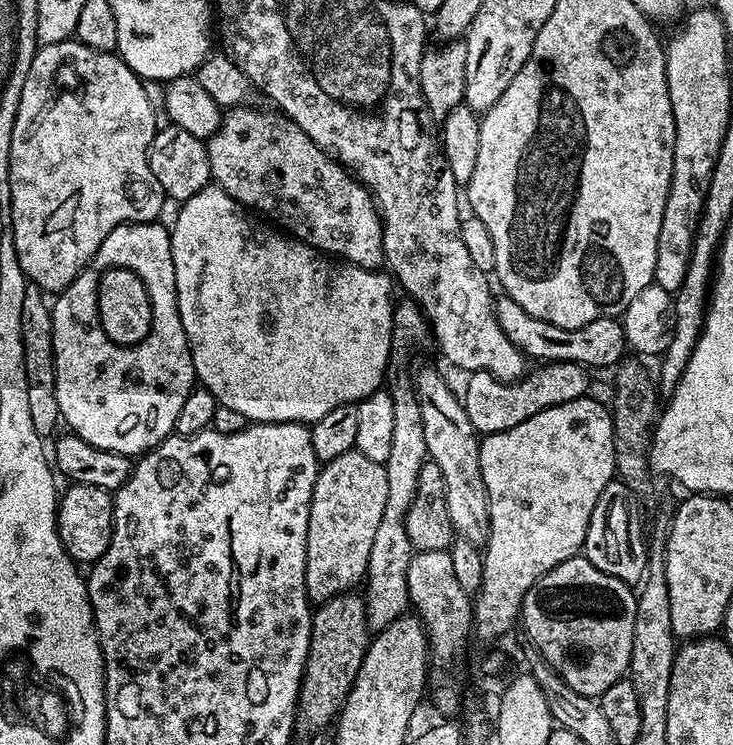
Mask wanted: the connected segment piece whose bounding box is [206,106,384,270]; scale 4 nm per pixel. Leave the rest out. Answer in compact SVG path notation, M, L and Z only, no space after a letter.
M256 106L227 109L218 130L208 137L206 143L215 187L226 190L226 194L230 194L230 198L237 200L245 210L261 212L256 213L261 217L269 216L264 218L317 252L354 264L357 268L379 269L384 264L384 226L372 193L343 164L322 151L297 124L258 109Z

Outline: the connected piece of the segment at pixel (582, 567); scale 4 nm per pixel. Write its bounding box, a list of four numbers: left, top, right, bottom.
[522,554,636,698]

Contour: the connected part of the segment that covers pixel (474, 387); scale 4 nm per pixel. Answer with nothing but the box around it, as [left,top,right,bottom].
[462,362,590,433]

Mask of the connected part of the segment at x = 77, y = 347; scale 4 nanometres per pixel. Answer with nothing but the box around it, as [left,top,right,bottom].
[51,222,196,458]

